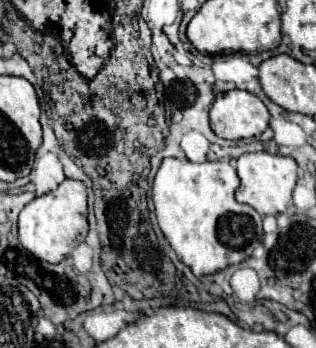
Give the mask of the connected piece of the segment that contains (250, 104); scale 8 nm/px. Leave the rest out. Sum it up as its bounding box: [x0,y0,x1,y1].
[209,89,269,139]

